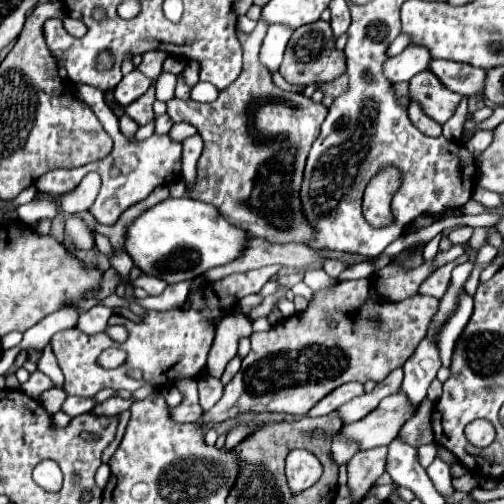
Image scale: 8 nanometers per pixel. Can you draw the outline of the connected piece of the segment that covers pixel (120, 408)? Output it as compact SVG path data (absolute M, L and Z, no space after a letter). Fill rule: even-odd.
M109 398L109 400L105 400L103 404L99 404L99 406L95 408L95 410L97 410L99 414L121 414L121 412L129 410L133 402L135 402L135 400L123 400L123 398Z

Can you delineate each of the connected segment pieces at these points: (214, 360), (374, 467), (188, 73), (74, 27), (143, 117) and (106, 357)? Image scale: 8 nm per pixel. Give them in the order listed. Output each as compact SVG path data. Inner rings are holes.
M239 310L225 316L215 330L215 340L207 358L207 374L221 378L227 362L237 354L239 338L249 336L251 332L251 320L247 320L247 316Z
M387 446L357 452L353 456L353 462L347 464L347 485L351 489L352 500L361 500L371 488L371 484L385 472L385 458L387 458Z
M191 62L185 70L183 70L183 78L185 78L185 84L189 88L193 88L197 82L199 82L199 66L195 62Z
M63 18L63 26L65 26L65 30L71 34L71 36L75 36L75 38L81 38L81 36L85 36L85 32L87 32L87 28L85 28L85 24L81 22L81 20L75 20L75 18Z
M151 88L147 94L143 94L143 98L131 102L131 106L125 108L125 114L131 120L135 120L139 126L145 126L145 124L149 124L149 122L155 120L153 102L155 102L155 88Z
M109 348L109 350L101 352L101 356L97 358L99 366L103 366L103 368L119 368L125 360L127 360L127 354L119 348Z

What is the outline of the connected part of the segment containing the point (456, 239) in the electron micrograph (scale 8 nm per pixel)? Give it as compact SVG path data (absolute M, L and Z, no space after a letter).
M471 226L455 228L455 230L449 234L449 240L451 240L451 244L463 244L463 242L469 242L471 232L473 232L473 228L471 228Z

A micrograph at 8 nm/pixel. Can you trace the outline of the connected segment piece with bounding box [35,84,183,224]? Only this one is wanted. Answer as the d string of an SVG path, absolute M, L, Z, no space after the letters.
M77 84L75 86L77 98L81 98L83 102L87 102L91 106L91 110L97 114L99 122L103 124L105 132L113 138L113 150L109 156L101 158L99 162L91 162L85 164L81 168L73 168L73 170L51 170L47 176L39 178L37 190L41 192L51 192L51 194L63 194L63 192L73 192L80 184L81 180L90 172L97 172L101 176L101 190L99 196L95 200L95 204L89 208L89 212L95 216L97 222L101 224L115 224L119 220L119 216L133 204L145 200L157 186L163 184L171 184L173 180L177 180L181 176L181 156L183 156L183 146L169 142L167 136L151 136L145 142L137 142L137 140L127 140L121 132L119 132L119 120L111 114L109 106L105 104L103 92L95 90L93 86L83 86Z

